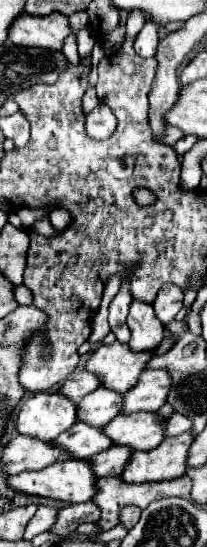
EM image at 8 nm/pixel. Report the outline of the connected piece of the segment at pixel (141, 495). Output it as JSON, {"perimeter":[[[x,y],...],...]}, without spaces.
{"perimeter":[[[180,476],[172,478],[166,482],[144,482],[144,484],[130,484],[122,482],[122,478],[100,478],[98,480],[98,494],[94,496],[94,502],[102,510],[100,518],[100,528],[110,530],[118,524],[118,512],[120,508],[134,504],[138,508],[146,508],[150,502],[158,498],[168,498],[168,496],[180,496],[190,500],[190,478]]]}

